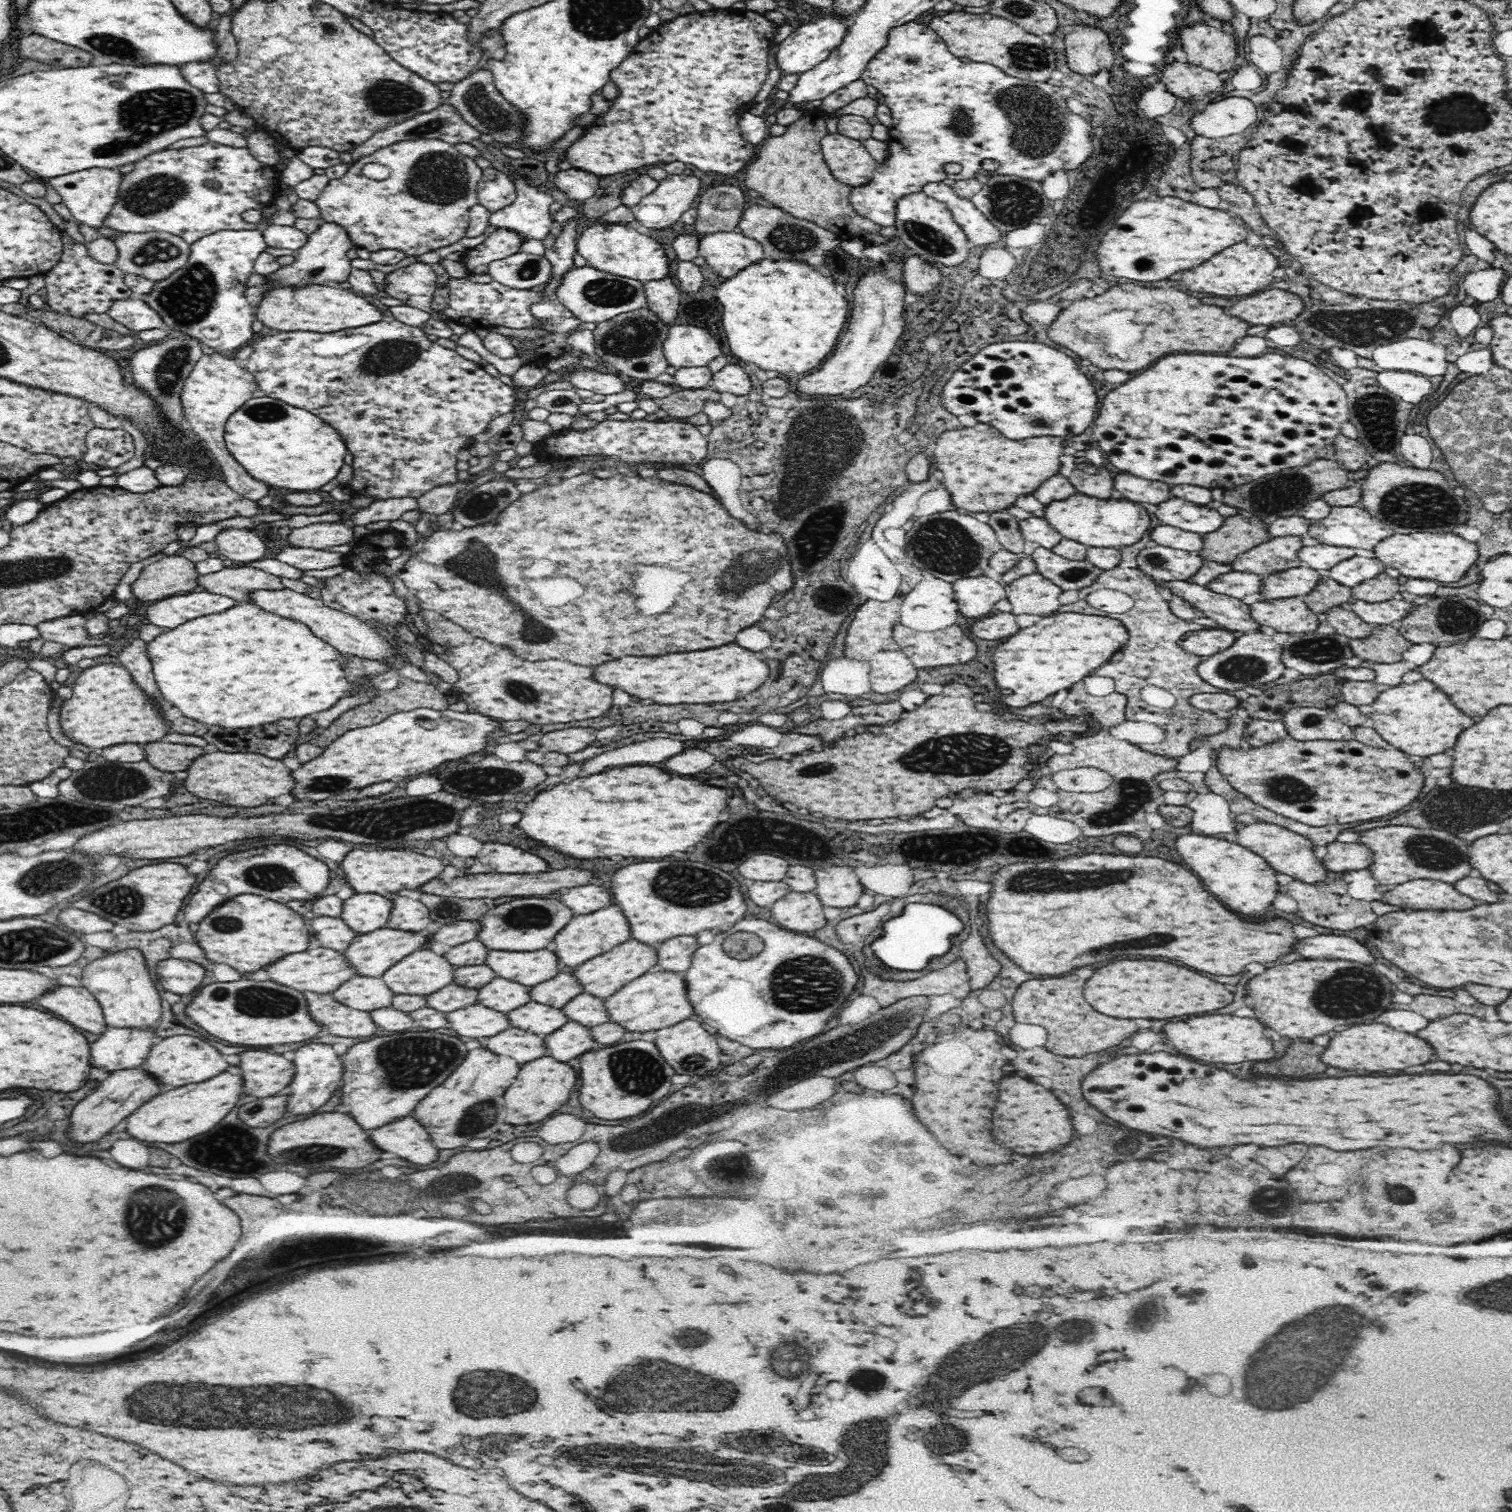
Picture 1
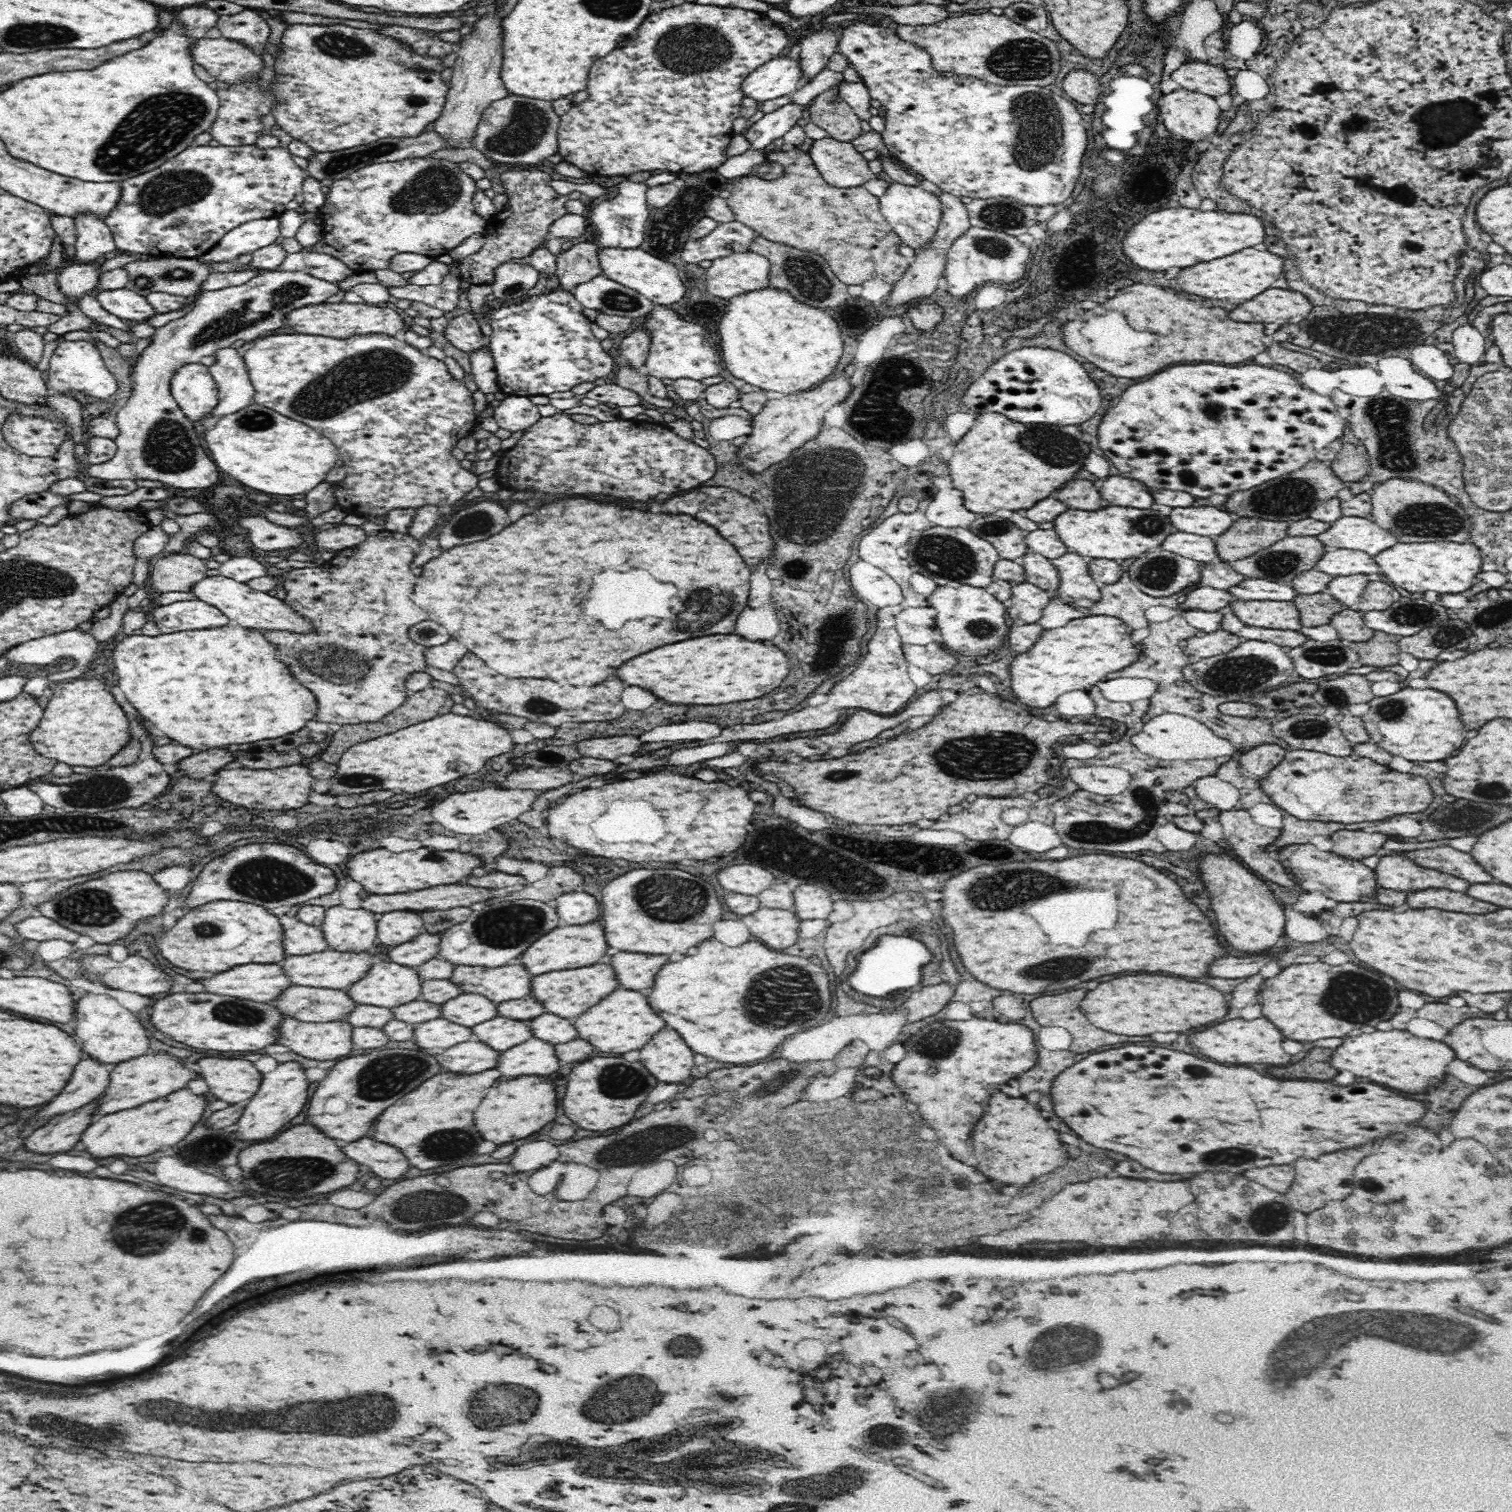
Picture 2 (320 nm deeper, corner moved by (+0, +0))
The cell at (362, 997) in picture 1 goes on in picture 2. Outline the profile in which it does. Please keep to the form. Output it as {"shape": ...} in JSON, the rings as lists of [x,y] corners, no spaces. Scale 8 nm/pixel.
{"shape":[[[295,984],[272,1003],[282,1011],[283,1019],[298,1017],[304,1021],[342,1020],[358,1006],[345,990],[310,988]]]}

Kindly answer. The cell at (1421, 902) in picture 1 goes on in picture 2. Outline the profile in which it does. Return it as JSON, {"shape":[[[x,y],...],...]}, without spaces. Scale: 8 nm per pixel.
{"shape":[[[1443,888],[1420,889],[1416,892],[1408,892],[1406,902],[1410,908],[1444,908],[1448,912],[1488,912],[1492,913],[1492,908],[1498,908],[1490,902],[1480,902],[1476,898],[1470,898],[1461,892]]]}

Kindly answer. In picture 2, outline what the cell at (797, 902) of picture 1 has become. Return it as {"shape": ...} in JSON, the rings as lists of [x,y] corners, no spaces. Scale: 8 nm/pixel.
{"shape":[[[762,908],[741,916],[752,938],[774,950],[789,949],[799,940],[799,917],[792,909]]]}

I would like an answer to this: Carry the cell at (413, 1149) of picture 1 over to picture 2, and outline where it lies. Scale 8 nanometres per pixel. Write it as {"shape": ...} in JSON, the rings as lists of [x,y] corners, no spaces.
{"shape":[[[360,1138],[356,1142],[344,1144],[343,1153],[362,1166],[368,1166],[371,1174],[380,1178],[398,1179],[411,1167],[404,1153],[388,1144],[376,1142],[372,1138]]]}

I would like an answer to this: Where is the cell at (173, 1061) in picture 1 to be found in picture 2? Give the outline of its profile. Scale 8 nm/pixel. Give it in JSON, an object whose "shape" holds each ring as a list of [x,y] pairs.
{"shape":[[[150,1052],[144,1056],[138,1056],[138,1058],[120,1062],[111,1070],[111,1082],[100,1096],[104,1100],[104,1108],[100,1108],[100,1112],[96,1112],[96,1116],[136,1108],[150,1100],[168,1096],[168,1094],[184,1088],[192,1078],[196,1078],[196,1074],[192,1070],[186,1070],[178,1060],[174,1060],[172,1056],[162,1054],[162,1052]]]}

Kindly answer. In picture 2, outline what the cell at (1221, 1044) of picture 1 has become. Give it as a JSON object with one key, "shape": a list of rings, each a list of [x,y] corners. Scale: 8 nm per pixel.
{"shape":[[[1226,1020],[1218,1026],[1212,1026],[1204,1032],[1192,1034],[1190,1042],[1200,1050],[1200,1054],[1220,1062],[1220,1064],[1286,1064],[1290,1062],[1290,1056],[1282,1050],[1284,1036],[1278,1032],[1278,1028],[1266,1020]]]}

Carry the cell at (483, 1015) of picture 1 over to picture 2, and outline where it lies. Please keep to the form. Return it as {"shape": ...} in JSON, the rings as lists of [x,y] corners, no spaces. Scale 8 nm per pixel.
{"shape":[[[442,1016],[415,1025],[413,1039],[420,1048],[428,1051],[441,1051],[455,1044],[476,1040],[474,1029],[470,1025],[456,1024]]]}

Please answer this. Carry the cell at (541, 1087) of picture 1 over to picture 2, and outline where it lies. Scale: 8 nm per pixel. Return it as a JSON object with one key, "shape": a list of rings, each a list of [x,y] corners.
{"shape":[[[524,1073],[520,1076],[500,1080],[498,1088],[489,1088],[486,1098],[476,1110],[476,1124],[480,1124],[480,1132],[484,1132],[484,1140],[494,1142],[498,1146],[532,1136],[548,1122],[556,1118],[558,1098],[552,1082],[542,1082],[542,1076]]]}

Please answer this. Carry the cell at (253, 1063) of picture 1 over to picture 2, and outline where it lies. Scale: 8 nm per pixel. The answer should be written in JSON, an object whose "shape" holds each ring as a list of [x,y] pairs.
{"shape":[[[202,1058],[198,1066],[210,1094],[228,1104],[252,1098],[263,1076],[251,1061],[242,1058]]]}

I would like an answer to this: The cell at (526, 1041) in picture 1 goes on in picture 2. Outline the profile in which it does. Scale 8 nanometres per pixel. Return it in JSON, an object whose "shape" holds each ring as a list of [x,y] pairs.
{"shape":[[[474,1040],[443,1049],[436,1057],[442,1071],[478,1073],[494,1069],[501,1054],[499,1049],[492,1048],[486,1041]]]}

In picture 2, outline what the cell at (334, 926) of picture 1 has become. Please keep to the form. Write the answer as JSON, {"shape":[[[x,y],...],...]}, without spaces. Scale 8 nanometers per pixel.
{"shape":[[[300,921],[283,932],[283,942],[287,956],[303,956],[329,950],[322,929]]]}

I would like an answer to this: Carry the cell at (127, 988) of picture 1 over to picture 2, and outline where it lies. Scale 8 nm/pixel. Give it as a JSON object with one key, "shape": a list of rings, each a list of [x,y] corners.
{"shape":[[[107,990],[87,992],[84,996],[78,996],[76,1001],[74,1032],[76,1040],[82,1042],[82,1050],[88,1056],[115,1066],[151,1052],[148,1027],[143,1025],[134,1012],[124,1008],[111,992]]]}

